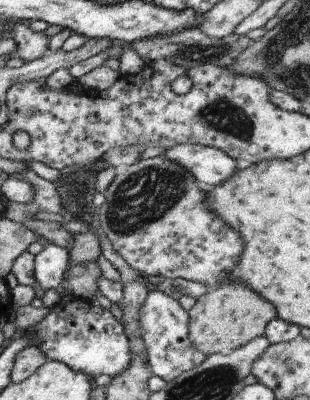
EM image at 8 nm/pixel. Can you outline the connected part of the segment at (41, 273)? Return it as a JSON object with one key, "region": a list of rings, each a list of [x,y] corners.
{"region":[[[45,240],[45,250],[35,258],[35,277],[37,285],[43,290],[49,288],[62,292],[65,288],[65,272],[70,268],[70,252],[68,248],[59,248]]]}

